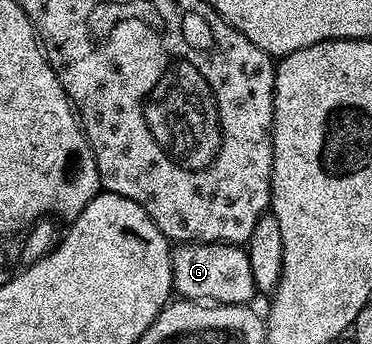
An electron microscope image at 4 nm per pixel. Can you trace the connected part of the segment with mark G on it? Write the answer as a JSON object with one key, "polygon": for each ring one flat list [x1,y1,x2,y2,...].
{"polygon":[[183,242,172,247,171,268,173,289,182,299,200,300,218,306,243,306,252,303,255,295,249,255,240,245,228,242]]}

